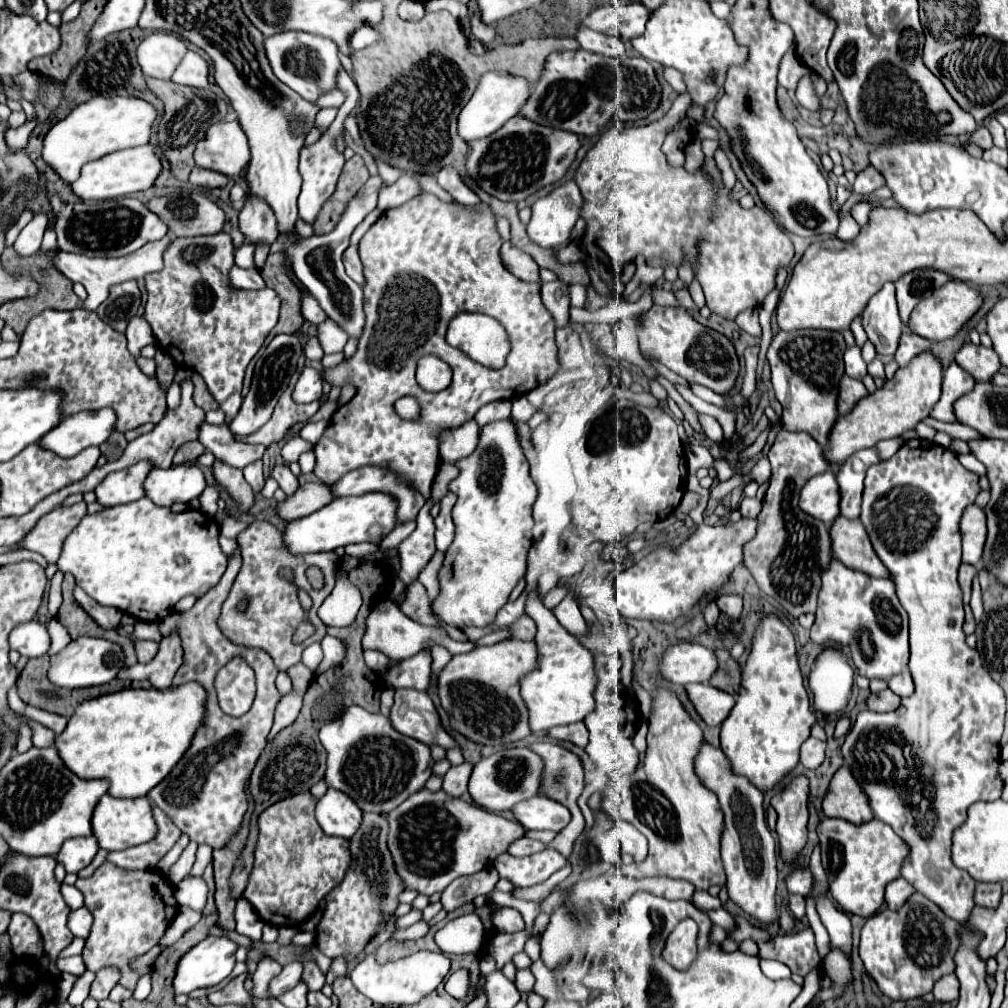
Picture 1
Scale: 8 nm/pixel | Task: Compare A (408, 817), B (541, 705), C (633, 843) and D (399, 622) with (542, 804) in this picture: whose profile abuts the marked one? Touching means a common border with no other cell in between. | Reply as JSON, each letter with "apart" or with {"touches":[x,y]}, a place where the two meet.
{"A":{"touches":[519,823]},"B":"apart","C":"apart","D":"apart"}

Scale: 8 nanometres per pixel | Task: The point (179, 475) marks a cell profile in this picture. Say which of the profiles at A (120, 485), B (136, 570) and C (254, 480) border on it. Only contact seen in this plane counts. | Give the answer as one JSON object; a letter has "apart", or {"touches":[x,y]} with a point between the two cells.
{"A":{"touches":[144,481]},"B":{"touches":[156,504]},"C":"apart"}

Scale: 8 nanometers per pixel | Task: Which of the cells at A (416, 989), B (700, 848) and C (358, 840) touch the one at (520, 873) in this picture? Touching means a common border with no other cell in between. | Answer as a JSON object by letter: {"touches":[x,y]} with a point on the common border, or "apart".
{"A":"apart","B":"apart","C":"apart"}

